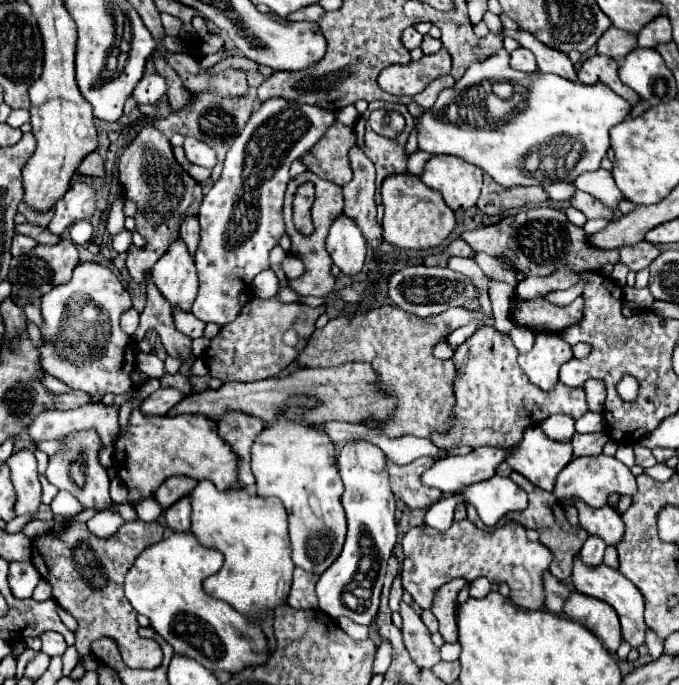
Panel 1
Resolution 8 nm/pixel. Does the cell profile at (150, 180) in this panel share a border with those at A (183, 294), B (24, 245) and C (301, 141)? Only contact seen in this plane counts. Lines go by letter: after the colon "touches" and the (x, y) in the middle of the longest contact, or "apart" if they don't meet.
A: touches (162, 255)
B: apart
C: touches (199, 206)

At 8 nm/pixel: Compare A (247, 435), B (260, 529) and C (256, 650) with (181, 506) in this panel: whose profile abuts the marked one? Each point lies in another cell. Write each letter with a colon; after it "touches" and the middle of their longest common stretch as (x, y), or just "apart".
A: apart
B: touches (191, 511)
C: touches (181, 530)

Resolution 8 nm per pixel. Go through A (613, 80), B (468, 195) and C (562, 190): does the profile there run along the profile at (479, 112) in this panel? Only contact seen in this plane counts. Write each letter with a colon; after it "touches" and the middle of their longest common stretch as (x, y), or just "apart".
A: touches (609, 87)
B: touches (461, 158)
C: touches (558, 182)

